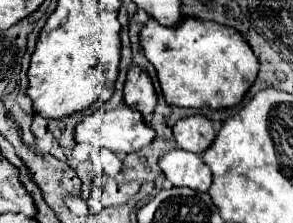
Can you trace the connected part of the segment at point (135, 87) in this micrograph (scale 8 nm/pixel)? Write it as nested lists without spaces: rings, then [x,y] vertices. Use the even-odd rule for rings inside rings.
[[[139,66],[129,68],[123,94],[125,94],[125,102],[131,108],[139,110],[143,114],[143,118],[149,122],[153,116],[153,110],[157,106],[157,94],[155,94],[151,78]]]

